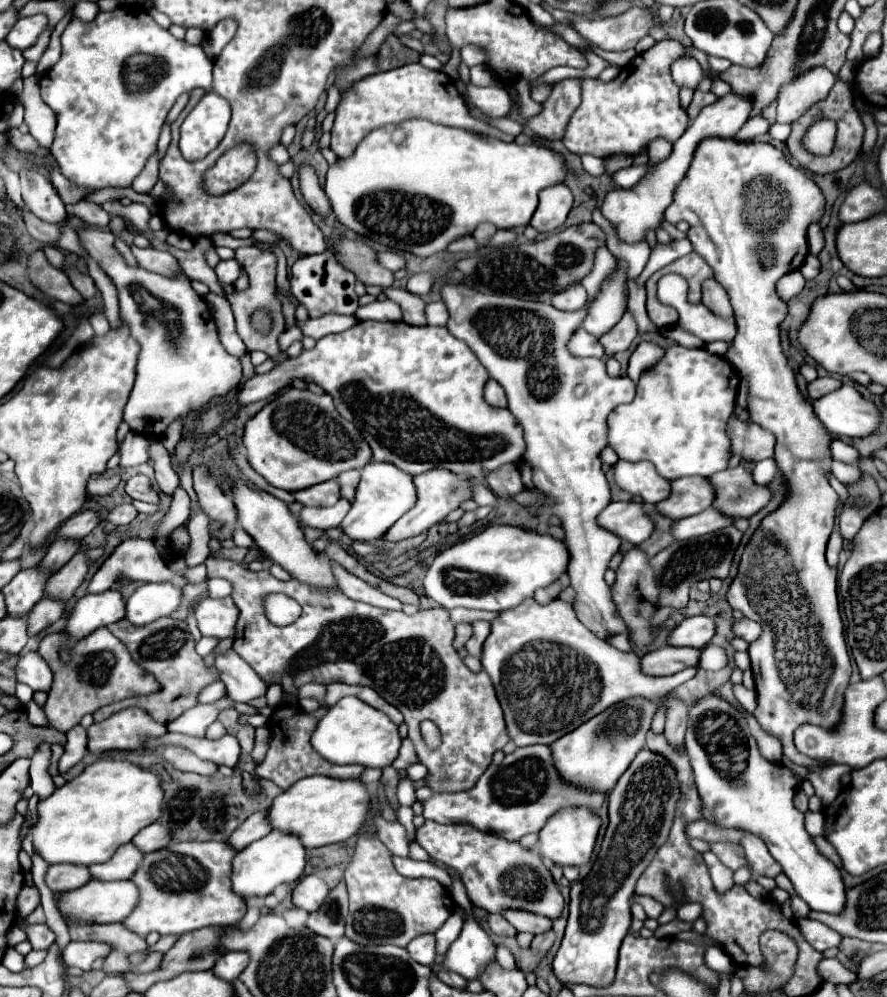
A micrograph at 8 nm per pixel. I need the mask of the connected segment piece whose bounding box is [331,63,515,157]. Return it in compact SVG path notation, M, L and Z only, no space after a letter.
M413 63L413 65L403 65L399 69L367 77L365 81L359 81L353 89L343 93L341 103L337 107L335 123L331 129L331 149L335 151L337 157L349 157L353 153L353 149L359 145L359 141L373 129L389 125L389 123L397 125L401 121L413 119L413 117L425 117L433 123L491 135L491 137L497 137L503 141L515 139L513 135L505 135L497 127L473 117L463 95L455 87L455 81L447 73L429 71L423 65Z

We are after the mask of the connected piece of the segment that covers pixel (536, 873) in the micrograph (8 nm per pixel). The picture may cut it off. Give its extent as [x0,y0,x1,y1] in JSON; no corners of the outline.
[415,821,563,919]

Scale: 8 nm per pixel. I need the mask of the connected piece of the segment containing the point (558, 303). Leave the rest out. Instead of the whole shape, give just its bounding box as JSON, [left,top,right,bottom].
[551,285,585,311]

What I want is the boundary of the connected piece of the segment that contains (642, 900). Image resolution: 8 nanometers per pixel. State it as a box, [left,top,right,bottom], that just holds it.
[633,895,663,919]

